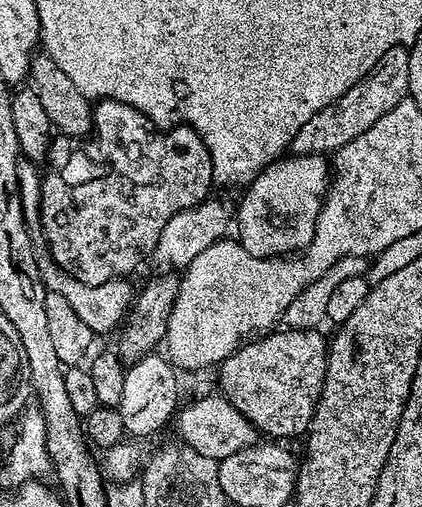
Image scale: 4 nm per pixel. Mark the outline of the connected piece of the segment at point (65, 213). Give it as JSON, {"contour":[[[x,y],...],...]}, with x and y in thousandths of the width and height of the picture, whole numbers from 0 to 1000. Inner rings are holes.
{"contour":[[[246,193],[242,197],[227,199],[220,209],[220,262],[204,276],[180,278],[175,284],[171,274],[156,268],[140,268],[123,278],[121,294],[111,298],[111,310],[107,320],[107,329],[111,327],[111,345],[102,351],[102,454],[111,460],[111,485],[121,491],[121,509],[133,517],[135,523],[142,525],[145,531],[159,538],[156,546],[161,550],[175,552],[192,562],[201,564],[237,564],[239,560],[249,560],[251,556],[268,556],[275,552],[299,550],[301,540],[310,540],[320,531],[327,529],[329,523],[339,517],[339,507],[344,511],[360,499],[367,483],[374,477],[374,469],[382,465],[384,452],[391,450],[391,442],[398,442],[400,434],[408,434],[415,420],[429,420],[429,416],[448,410],[457,410],[469,404],[483,393],[493,389],[495,377],[491,373],[498,367],[505,367],[505,353],[500,347],[500,331],[498,321],[500,310],[495,308],[495,300],[491,298],[491,286],[476,276],[476,268],[469,260],[462,258],[453,249],[410,249],[403,250],[393,260],[384,254],[365,249],[346,229],[341,229],[334,221],[325,221],[325,213],[315,213],[306,205],[296,205],[294,201],[280,201],[277,197],[268,197],[265,193]]]}

